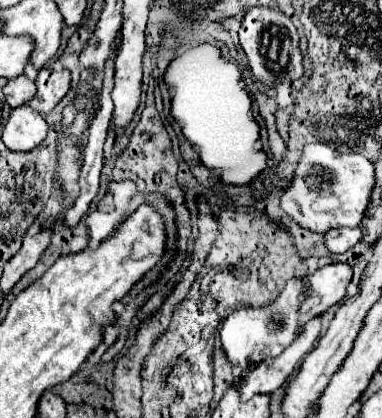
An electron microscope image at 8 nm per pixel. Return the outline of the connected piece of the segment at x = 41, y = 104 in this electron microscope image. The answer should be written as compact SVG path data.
M43 67L35 79L37 83L37 93L29 101L29 107L35 109L37 113L45 115L49 113L69 91L71 83L71 73L67 69L59 67Z

